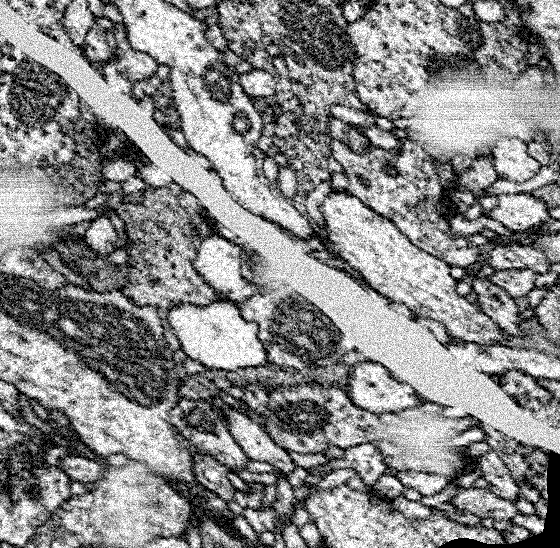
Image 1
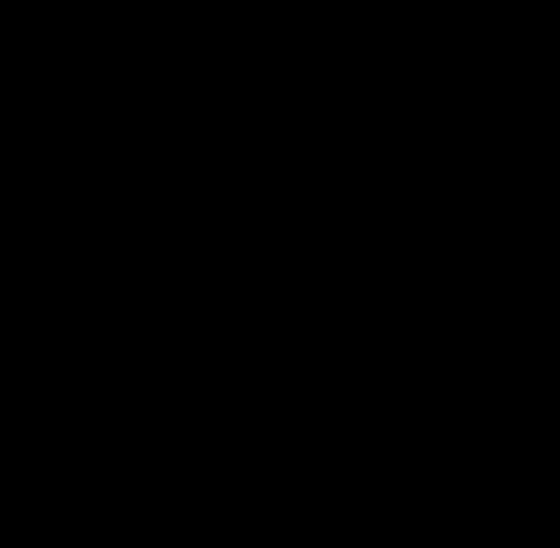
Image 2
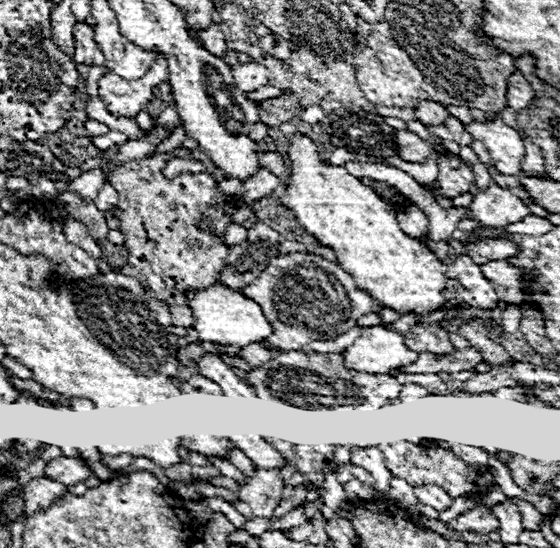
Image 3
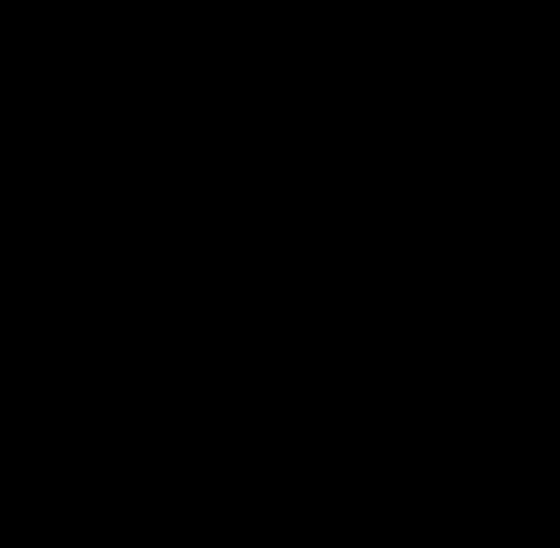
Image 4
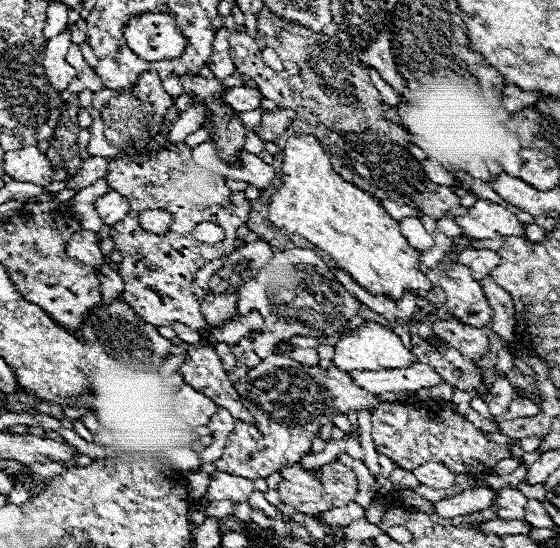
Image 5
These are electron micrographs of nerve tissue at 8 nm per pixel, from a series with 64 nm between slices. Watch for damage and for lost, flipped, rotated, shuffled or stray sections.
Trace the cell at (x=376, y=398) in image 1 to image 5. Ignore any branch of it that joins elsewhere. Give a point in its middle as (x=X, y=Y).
(x=372, y=348)

